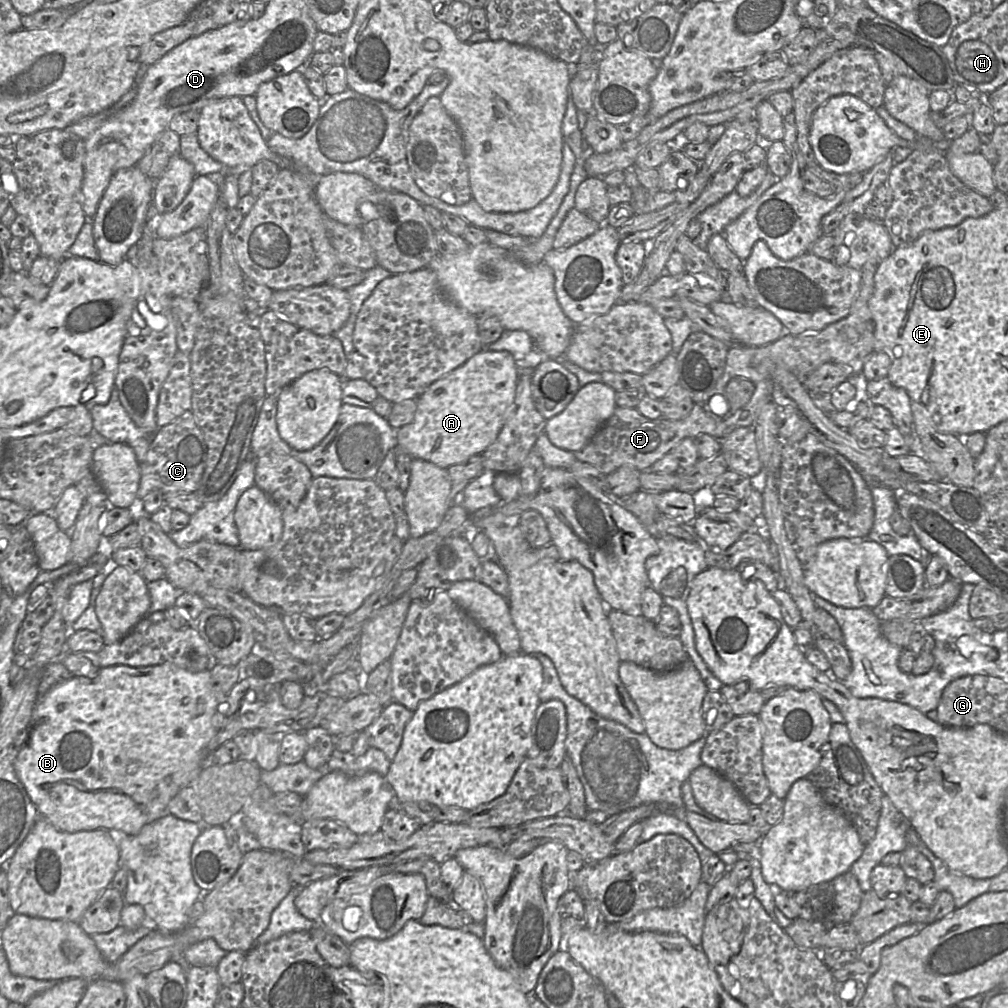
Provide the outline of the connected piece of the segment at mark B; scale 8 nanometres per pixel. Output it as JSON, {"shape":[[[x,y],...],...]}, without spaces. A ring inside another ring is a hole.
{"shape":[[[170,663],[146,667],[127,665],[102,667],[94,680],[84,677],[63,680],[38,698],[25,730],[14,743],[14,747],[17,748],[14,760],[15,773],[37,808],[39,816],[57,830],[67,833],[106,830],[112,835],[136,835],[144,825],[169,814],[167,807],[170,800],[182,788],[193,786],[202,768],[210,762],[210,756],[207,757],[207,746],[218,731],[212,725],[212,717],[221,702],[221,697],[225,695],[227,694],[216,694],[213,690],[210,671],[192,673]]]}

